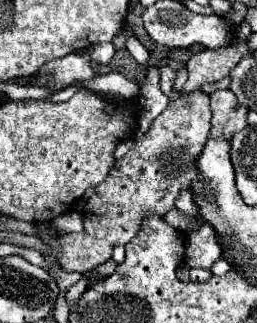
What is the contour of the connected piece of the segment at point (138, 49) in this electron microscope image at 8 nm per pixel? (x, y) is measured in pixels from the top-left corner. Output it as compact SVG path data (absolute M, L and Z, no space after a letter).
M134 35L126 39L126 49L128 49L128 53L130 53L136 61L140 61L140 65L146 65L146 63L148 63L150 53L148 53L148 49L146 49Z

